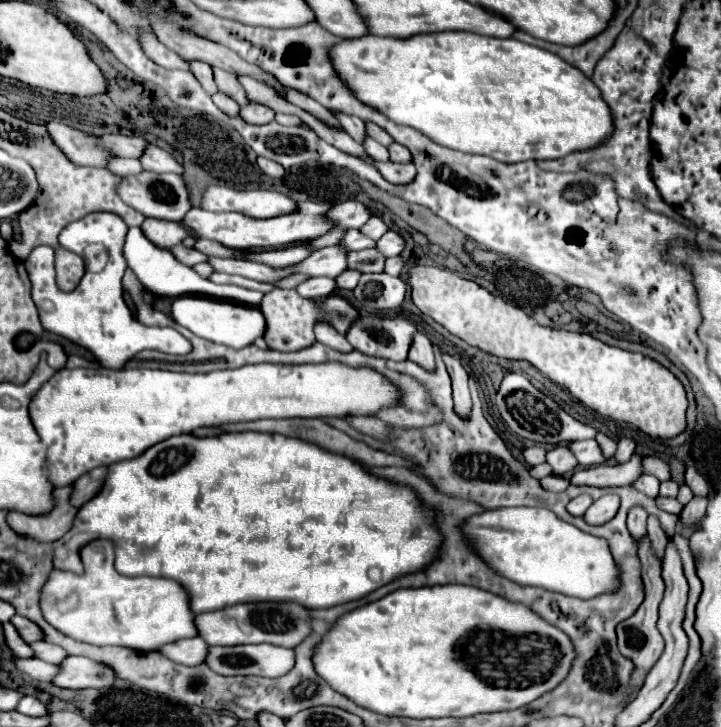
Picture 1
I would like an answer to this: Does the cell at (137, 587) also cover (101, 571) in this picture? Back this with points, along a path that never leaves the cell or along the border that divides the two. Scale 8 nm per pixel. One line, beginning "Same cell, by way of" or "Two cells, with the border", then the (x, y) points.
Same cell, by way of (116, 587)

